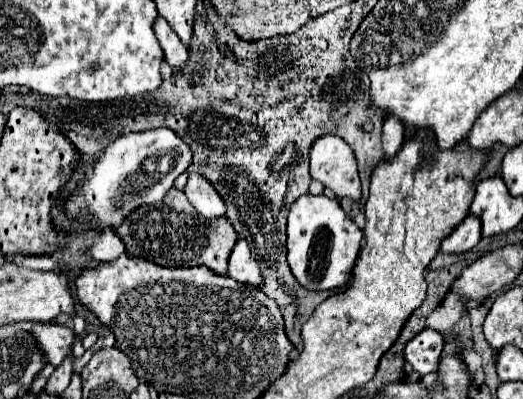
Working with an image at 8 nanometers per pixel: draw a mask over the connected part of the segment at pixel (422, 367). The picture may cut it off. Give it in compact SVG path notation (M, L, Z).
M424 329L404 347L404 359L412 365L414 373L426 375L438 369L438 361L442 355L444 337L434 329Z

